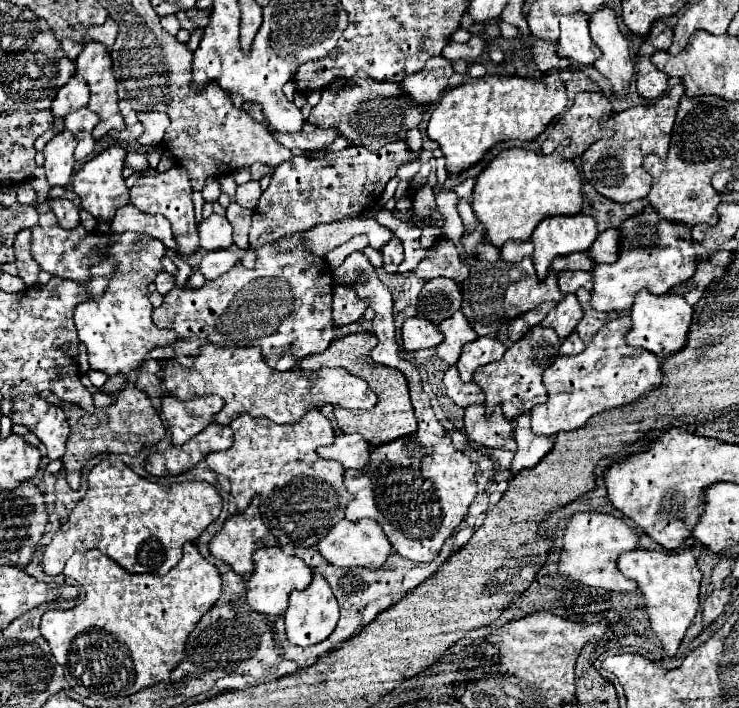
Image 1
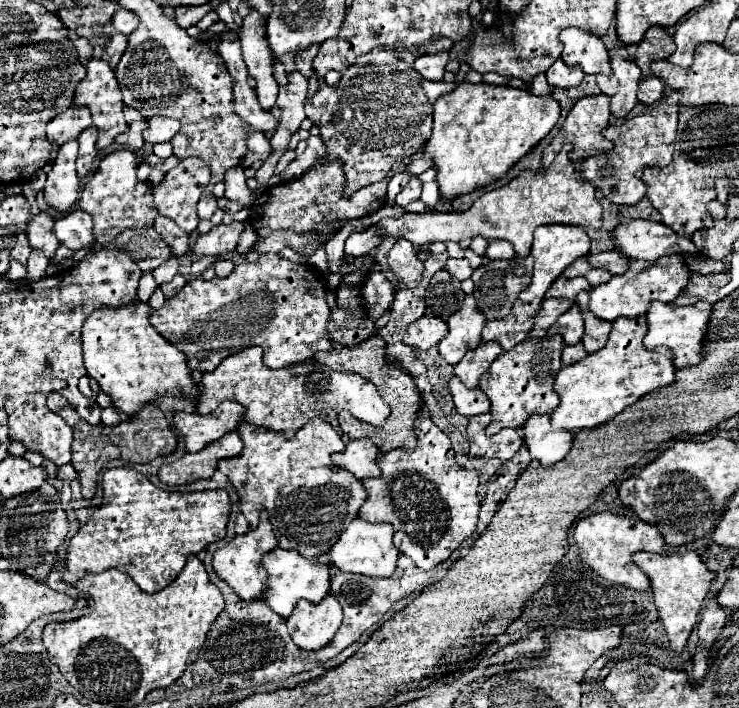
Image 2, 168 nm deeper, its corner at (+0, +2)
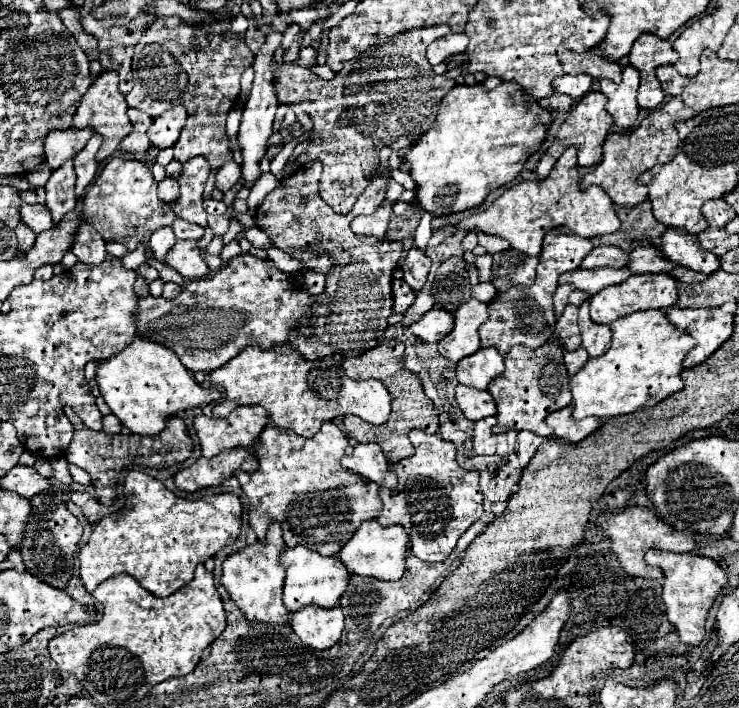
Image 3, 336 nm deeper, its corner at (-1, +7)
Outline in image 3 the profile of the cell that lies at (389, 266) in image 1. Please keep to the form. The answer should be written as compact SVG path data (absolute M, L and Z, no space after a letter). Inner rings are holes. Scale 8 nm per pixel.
M412 246L408 250L408 254L406 254L406 258L400 262L400 266L404 270L404 282L412 290L420 290L424 286L424 282L426 282L430 264L432 264L432 260L422 250L418 250L416 246Z

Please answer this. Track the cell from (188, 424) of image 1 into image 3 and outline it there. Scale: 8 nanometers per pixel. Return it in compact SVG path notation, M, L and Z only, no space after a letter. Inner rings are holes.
M240 406L228 418L208 418L204 414L194 418L196 436L206 458L226 448L252 446L266 424L268 414L262 406Z

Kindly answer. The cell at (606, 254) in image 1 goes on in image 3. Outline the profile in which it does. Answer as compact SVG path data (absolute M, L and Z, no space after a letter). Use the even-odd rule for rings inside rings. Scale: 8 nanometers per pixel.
M666 228L660 240L660 250L666 260L692 268L696 272L712 274L720 268L718 256L714 256L712 252L706 252L700 246L698 238L684 232L682 228Z

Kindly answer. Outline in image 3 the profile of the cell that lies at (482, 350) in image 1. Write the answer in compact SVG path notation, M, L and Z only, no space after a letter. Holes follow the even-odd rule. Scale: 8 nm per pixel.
M480 348L468 358L462 358L456 366L456 378L464 386L486 390L488 382L504 372L504 360L496 348Z

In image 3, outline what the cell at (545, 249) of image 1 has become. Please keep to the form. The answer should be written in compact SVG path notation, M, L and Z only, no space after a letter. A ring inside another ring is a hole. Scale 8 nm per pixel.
M550 230L544 236L542 252L540 252L540 264L536 268L536 280L530 288L522 286L512 286L506 290L502 296L494 298L488 304L490 316L488 320L480 326L480 342L482 346L496 346L502 356L508 354L508 350L516 344L528 346L528 348L538 348L542 346L554 332L554 308L552 308L552 294L558 286L558 276L570 270L576 270L580 262L586 258L586 254L594 248L590 238L580 238L578 234L566 232L566 230Z

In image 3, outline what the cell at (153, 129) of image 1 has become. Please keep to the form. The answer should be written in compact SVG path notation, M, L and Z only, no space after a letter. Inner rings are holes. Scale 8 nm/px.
M174 106L174 108L166 110L164 114L156 116L152 126L148 128L150 142L158 148L174 146L180 136L180 130L186 124L187 116L187 111L183 106Z

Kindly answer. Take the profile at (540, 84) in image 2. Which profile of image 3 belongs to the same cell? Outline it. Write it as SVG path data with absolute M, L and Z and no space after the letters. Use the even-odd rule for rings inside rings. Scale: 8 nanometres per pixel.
M554 92L550 98L542 98L540 100L540 104L544 106L544 108L550 108L552 112L554 110L568 110L570 106L572 106L572 98L570 96L566 96L566 94L560 94L560 92Z

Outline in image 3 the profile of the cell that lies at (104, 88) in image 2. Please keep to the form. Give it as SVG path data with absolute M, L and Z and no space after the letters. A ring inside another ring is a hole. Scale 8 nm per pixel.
M102 70L102 76L96 76L92 86L86 90L86 94L82 96L80 100L80 106L74 114L74 122L72 126L74 128L86 128L90 126L94 132L102 134L104 136L104 142L96 154L96 160L102 162L106 160L108 156L112 156L120 144L120 140L132 132L132 124L126 116L126 110L128 110L128 104L124 100L124 94L118 90L118 74L116 72L104 72Z

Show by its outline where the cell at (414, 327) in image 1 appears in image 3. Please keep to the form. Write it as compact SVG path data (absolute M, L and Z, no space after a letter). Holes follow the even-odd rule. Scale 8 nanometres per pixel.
M432 308L410 326L410 332L422 342L440 342L452 328L454 328L452 314L440 308Z

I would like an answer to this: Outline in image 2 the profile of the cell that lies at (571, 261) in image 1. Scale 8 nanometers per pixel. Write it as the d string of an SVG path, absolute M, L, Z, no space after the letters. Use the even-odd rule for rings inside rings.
M607 251L607 253L597 253L597 255L589 255L589 261L593 267L601 267L611 271L613 275L621 275L627 271L629 267L629 257L621 255L619 251Z

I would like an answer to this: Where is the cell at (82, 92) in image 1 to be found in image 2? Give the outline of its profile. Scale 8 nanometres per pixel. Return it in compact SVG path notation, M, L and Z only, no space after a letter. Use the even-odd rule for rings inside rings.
M71 105L65 113L47 123L47 139L49 143L61 147L63 143L77 139L79 133L89 129L91 125L91 113L87 109L77 109L75 105Z

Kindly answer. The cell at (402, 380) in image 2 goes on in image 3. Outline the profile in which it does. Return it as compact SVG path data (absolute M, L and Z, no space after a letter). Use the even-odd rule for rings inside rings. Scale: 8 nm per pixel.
M388 340L384 344L374 346L372 350L368 350L366 354L360 354L356 358L344 358L342 368L346 372L348 378L376 378L380 380L390 396L392 396L392 414L390 420L382 426L374 426L368 422L363 421L357 416L346 416L344 418L344 426L350 438L358 440L358 442L376 442L380 444L380 448L384 450L384 456L390 462L398 462L402 458L408 458L412 454L412 444L408 440L408 432L412 428L422 428L426 432L438 432L438 410L432 404L432 400L424 394L420 378L406 370L402 364L402 352L404 352L404 344L400 340Z

